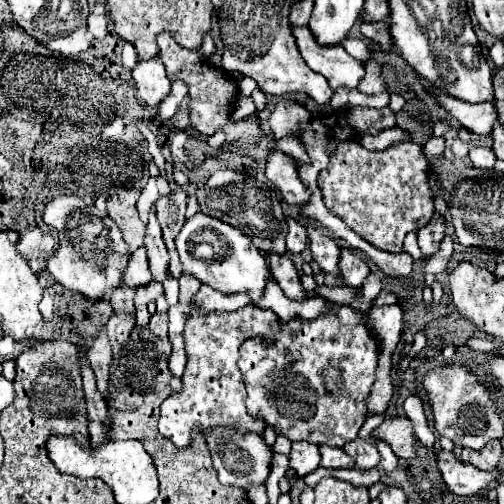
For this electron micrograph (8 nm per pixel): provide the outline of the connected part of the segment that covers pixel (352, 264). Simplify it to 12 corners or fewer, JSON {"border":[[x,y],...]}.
{"border":[[342,250],[344,284],[362,286],[370,274],[364,258]]}

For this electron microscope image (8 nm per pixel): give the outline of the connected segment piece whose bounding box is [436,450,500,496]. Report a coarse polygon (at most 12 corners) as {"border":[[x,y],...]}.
{"border":[[440,450],[436,460],[450,492],[472,496],[500,470],[484,472]]}

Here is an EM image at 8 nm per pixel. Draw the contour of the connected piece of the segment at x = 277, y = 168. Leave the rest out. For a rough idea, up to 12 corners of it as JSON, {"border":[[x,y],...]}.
{"border":[[268,152],[266,178],[288,204],[308,202],[294,158]]}

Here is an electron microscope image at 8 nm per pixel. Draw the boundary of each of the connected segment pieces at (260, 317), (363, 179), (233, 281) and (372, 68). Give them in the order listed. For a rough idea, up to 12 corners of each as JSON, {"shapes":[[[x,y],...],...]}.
{"shapes":[[[194,306],[182,390],[158,430],[178,448],[230,428],[264,436],[244,406],[240,346],[280,336],[272,310]],[[414,142],[338,144],[318,176],[326,208],[402,252],[434,212]],[[194,214],[176,236],[186,274],[252,302],[274,280],[234,226]],[[364,64],[358,90],[380,94],[386,80],[380,64]]]}

